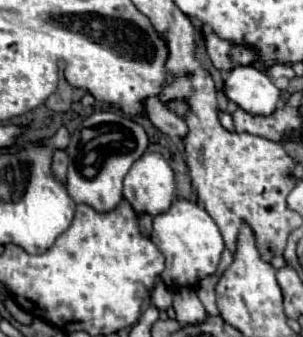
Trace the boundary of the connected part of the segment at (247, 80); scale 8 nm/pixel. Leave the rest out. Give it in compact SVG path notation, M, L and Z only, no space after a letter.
M234 66L224 82L224 94L254 116L270 116L280 100L280 90L254 66Z

